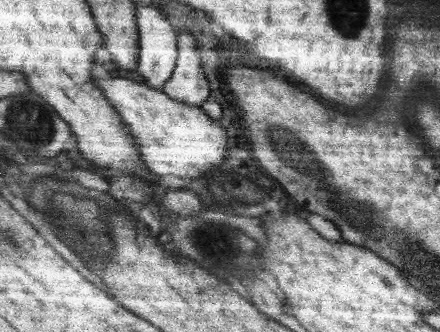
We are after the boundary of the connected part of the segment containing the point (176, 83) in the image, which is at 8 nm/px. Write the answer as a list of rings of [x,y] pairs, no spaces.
[[[178,34],[176,66],[160,90],[174,100],[199,107],[210,96],[208,80],[200,68],[196,38],[192,34]]]

